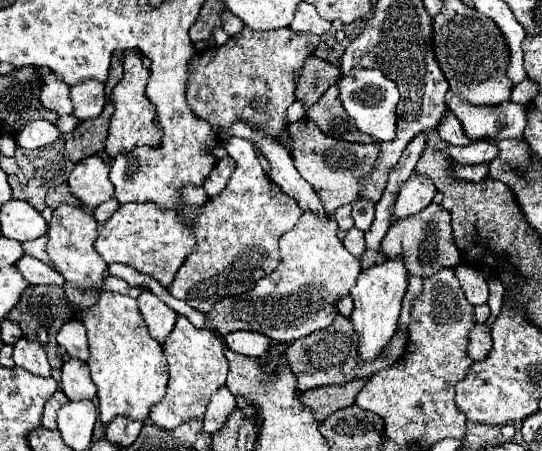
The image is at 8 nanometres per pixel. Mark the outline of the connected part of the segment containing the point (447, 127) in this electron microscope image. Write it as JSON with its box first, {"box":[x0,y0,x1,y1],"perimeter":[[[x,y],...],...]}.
{"box":[437,116,477,146],"perimeter":[[[455,116],[443,118],[443,122],[439,124],[437,132],[439,132],[439,136],[441,136],[445,142],[455,144],[455,146],[469,146],[469,144],[477,142],[477,140],[471,140],[471,138],[467,138],[467,136],[463,134],[463,126],[461,126],[461,122],[459,122]]]}

